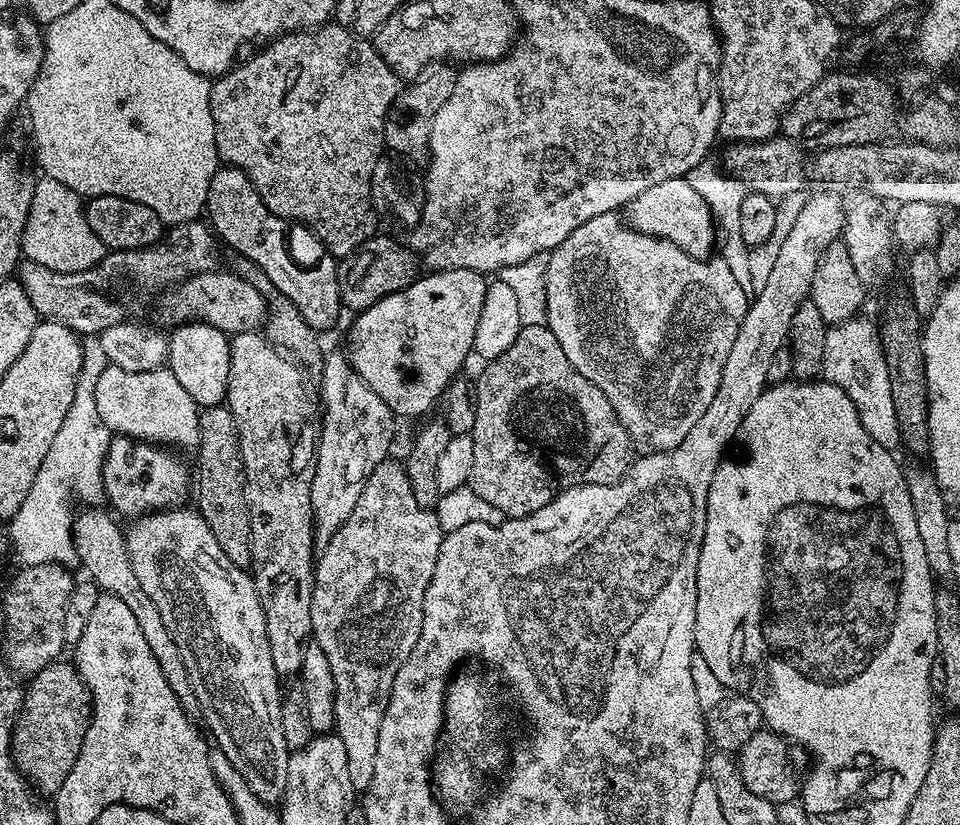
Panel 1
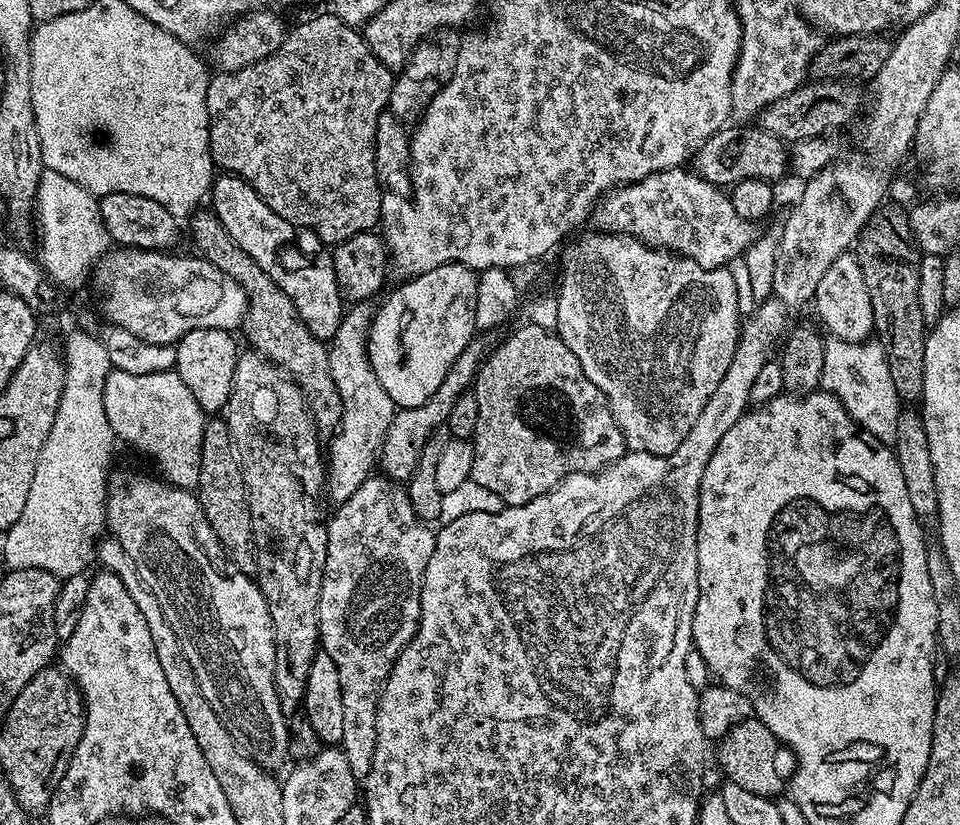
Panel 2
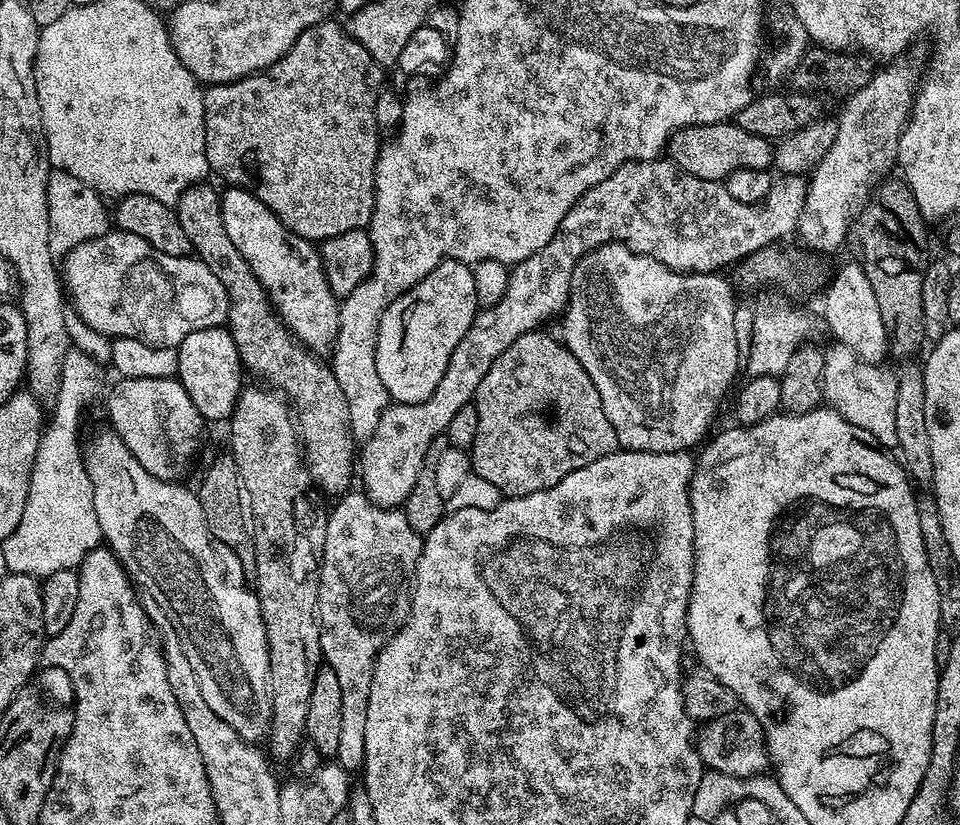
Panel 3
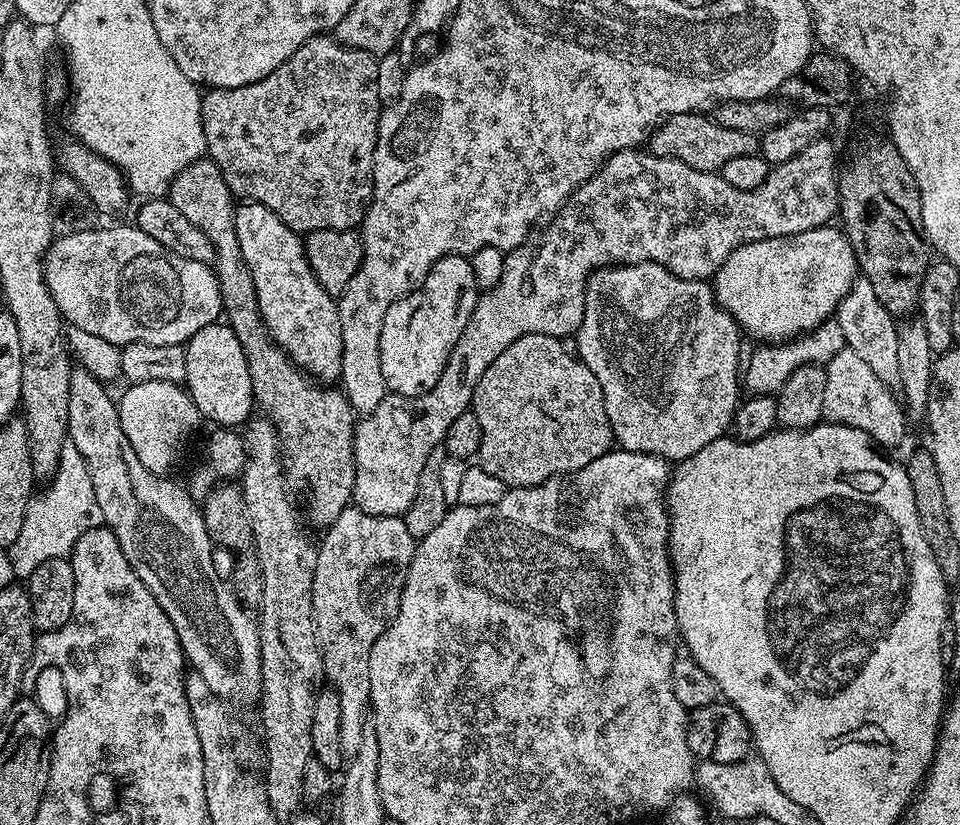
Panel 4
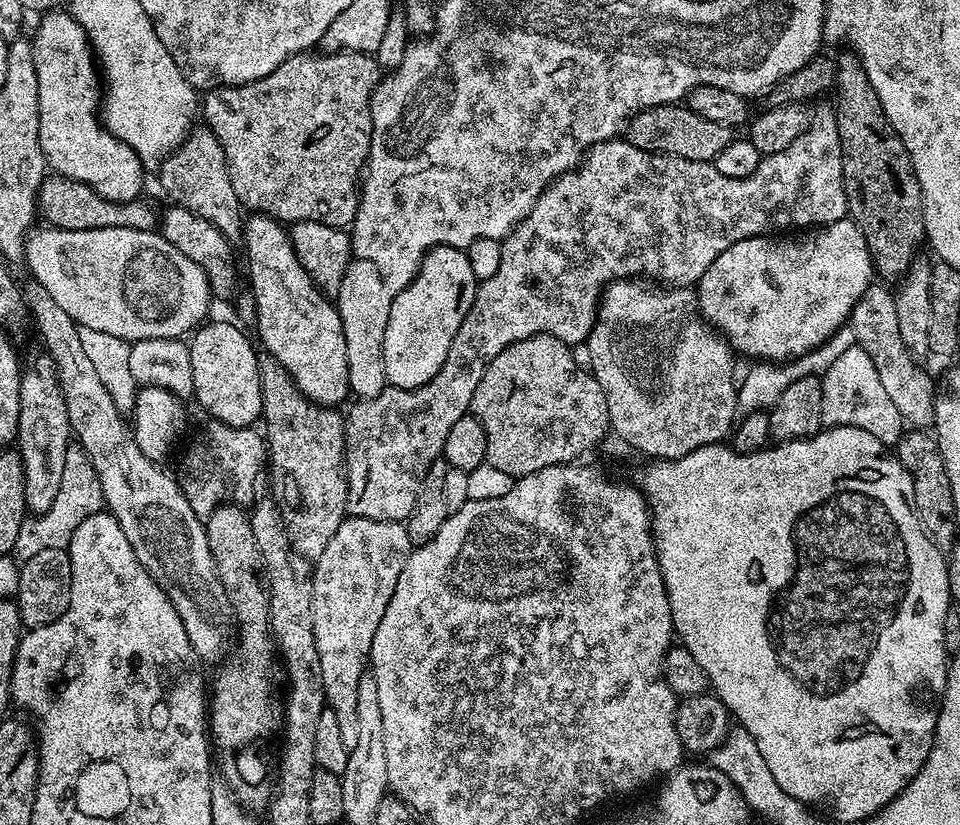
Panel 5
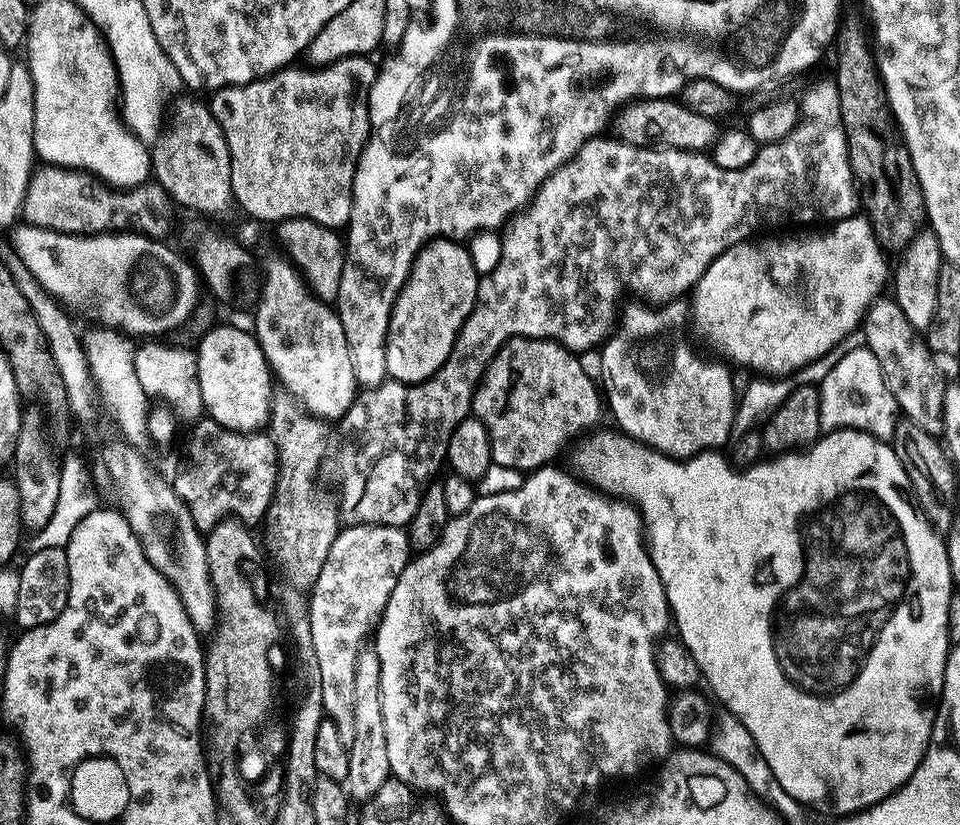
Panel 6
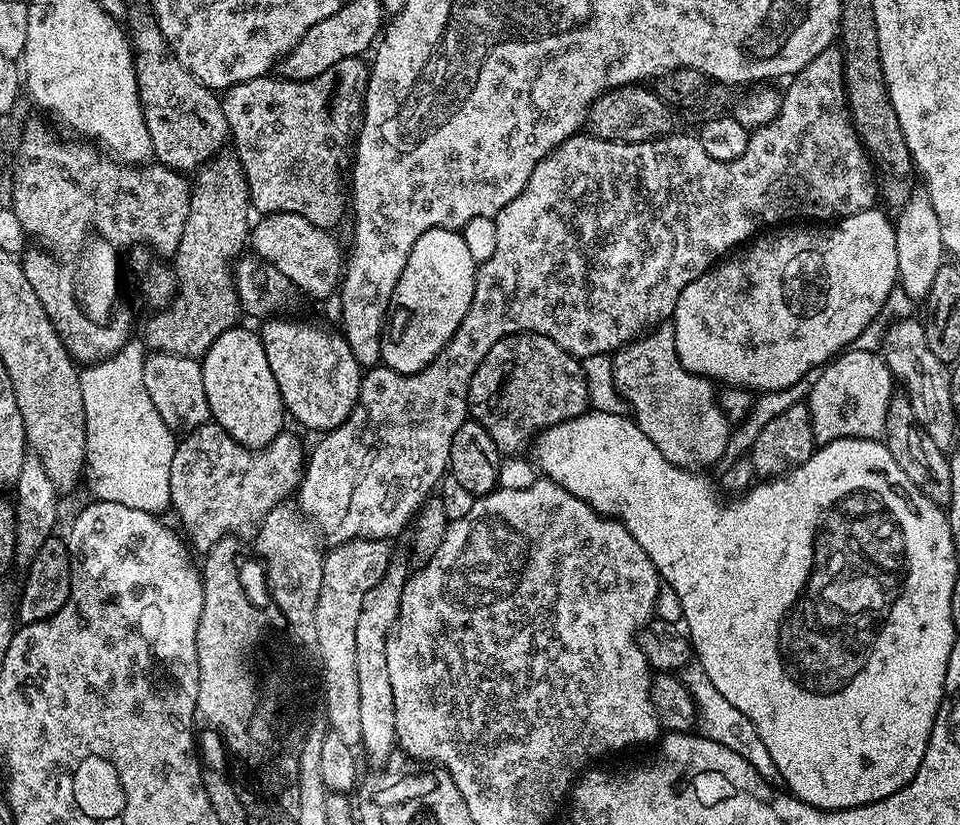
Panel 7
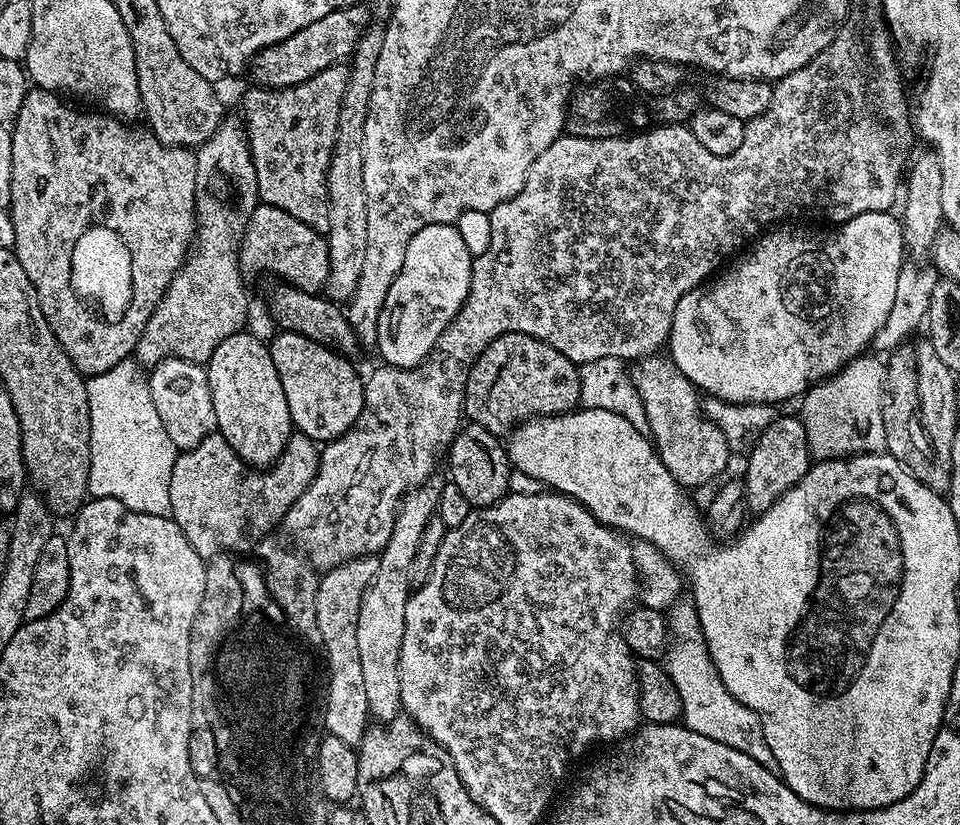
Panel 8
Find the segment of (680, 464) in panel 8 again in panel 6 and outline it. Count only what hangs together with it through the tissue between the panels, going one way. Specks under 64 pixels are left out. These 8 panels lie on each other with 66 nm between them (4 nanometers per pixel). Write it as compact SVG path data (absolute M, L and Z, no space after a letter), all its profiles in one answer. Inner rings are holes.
M683 299L663 306L639 307L630 308L625 314L623 311L618 327L599 349L601 374L598 380L607 411L609 408L616 419L615 427L663 456L687 458L699 452L723 449L723 444L729 443L738 401L731 385L732 372L712 360L696 356L688 345L686 329L690 324L690 308Z

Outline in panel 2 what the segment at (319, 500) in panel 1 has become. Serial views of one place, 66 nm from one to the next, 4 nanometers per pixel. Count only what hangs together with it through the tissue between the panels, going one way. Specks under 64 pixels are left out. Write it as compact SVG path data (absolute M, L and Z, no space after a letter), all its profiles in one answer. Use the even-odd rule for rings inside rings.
M353 303L345 311L335 336L328 344L330 378L334 378L334 386L338 386L338 398L342 400L340 427L331 437L332 445L326 448L326 496L336 506L346 503L358 486L362 486L362 482L373 475L384 439L390 430L390 422L398 411L390 394L382 390L382 382L378 382L378 376L370 366L368 331L373 315L371 303Z

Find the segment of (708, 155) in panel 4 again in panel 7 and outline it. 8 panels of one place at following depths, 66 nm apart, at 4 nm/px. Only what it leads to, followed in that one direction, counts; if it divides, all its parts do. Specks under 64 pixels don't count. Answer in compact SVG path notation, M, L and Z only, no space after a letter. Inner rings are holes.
M639 83L627 84L621 88L612 88L592 103L588 110L586 132L610 142L637 144L647 140L658 140L673 131L673 109L651 87Z

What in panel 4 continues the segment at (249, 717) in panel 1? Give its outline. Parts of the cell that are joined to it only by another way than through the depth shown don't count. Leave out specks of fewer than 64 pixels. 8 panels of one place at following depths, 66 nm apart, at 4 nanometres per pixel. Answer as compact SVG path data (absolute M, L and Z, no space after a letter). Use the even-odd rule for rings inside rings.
M83 366L73 367L70 374L70 410L68 411L68 440L78 450L78 454L82 454L82 458L86 462L86 470L90 470L90 482L94 482L94 498L98 498L98 506L100 507L101 521L114 534L114 538L118 538L118 546L122 546L122 554L126 554L126 562L130 562L130 566L138 574L138 578L142 578L142 582L150 590L150 594L154 594L154 598L158 602L158 606L162 606L164 613L170 618L170 622L174 626L174 630L180 639L180 645L184 651L184 659L190 665L191 671L202 674L206 686L210 686L210 690L214 690L216 697L222 701L232 704L252 704L259 705L262 695L260 687L262 686L262 670L260 669L260 630L257 621L254 619L247 607L240 603L235 592L226 583L222 577L216 573L216 560L212 557L214 545L212 539L208 537L208 531L204 525L203 511L198 507L197 501L194 500L188 492L187 487L183 483L175 484L174 481L168 480L167 475L159 472L151 472L146 470L146 466L142 466L142 462L138 462L138 454L134 454L134 446L130 446L130 438L126 438L126 433L122 431L122 422L120 421L120 409L114 396L107 392L105 381L99 380L94 374L90 374Z

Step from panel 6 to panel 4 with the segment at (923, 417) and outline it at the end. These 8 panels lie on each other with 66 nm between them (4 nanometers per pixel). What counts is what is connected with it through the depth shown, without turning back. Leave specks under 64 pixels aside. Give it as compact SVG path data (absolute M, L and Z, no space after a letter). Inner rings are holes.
M862 274L857 275L852 283L852 289L842 298L840 307L834 313L835 320L845 335L845 342L882 382L889 386L896 386L900 383L898 372L898 324L892 315L878 302L878 294L874 294L874 286Z

